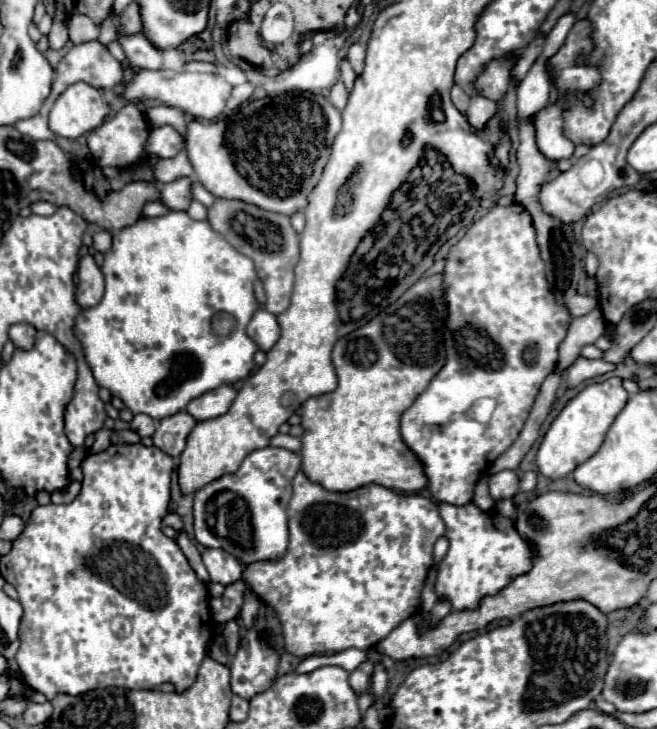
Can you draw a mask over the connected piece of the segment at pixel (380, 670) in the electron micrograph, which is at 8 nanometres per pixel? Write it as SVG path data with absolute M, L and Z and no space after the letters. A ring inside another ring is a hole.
M378 663L378 665L376 665L376 671L374 671L374 689L372 689L372 693L376 693L376 695L384 695L386 685L388 685L386 669Z

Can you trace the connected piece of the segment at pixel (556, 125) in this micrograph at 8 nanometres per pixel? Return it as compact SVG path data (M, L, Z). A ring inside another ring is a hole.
M560 103L542 109L538 115L534 115L536 125L536 143L542 155L550 159L562 159L572 157L576 145L562 135L562 107Z

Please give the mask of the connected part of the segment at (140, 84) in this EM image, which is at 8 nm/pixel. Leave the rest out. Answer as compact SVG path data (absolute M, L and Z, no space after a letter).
M190 61L184 67L172 71L148 71L148 69L132 69L134 77L124 85L124 99L134 103L134 101L144 101L144 99L160 99L166 105L182 109L190 117L198 119L208 119L214 121L222 115L226 107L226 99L230 97L232 85L220 75L218 67L214 63L200 63L200 61Z

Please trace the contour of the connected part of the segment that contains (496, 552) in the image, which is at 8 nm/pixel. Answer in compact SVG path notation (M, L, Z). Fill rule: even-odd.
M440 503L440 517L446 525L446 537L450 541L448 553L438 567L436 595L452 603L454 611L478 609L478 603L486 595L498 595L502 587L508 587L518 575L526 575L532 567L534 549L516 531L515 523L502 515L480 511L474 503L466 507L450 507Z

